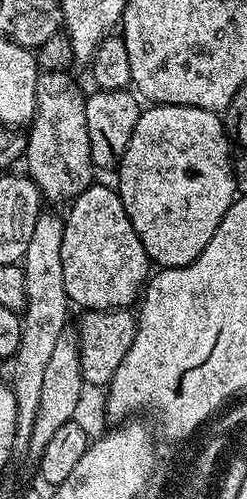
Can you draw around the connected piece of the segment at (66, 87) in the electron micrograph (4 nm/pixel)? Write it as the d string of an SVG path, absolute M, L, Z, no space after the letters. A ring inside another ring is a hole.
M40 71L37 78L37 110L31 119L25 153L26 175L38 186L44 201L70 202L93 182L89 154L89 130L85 126L84 93L79 93L66 71Z

